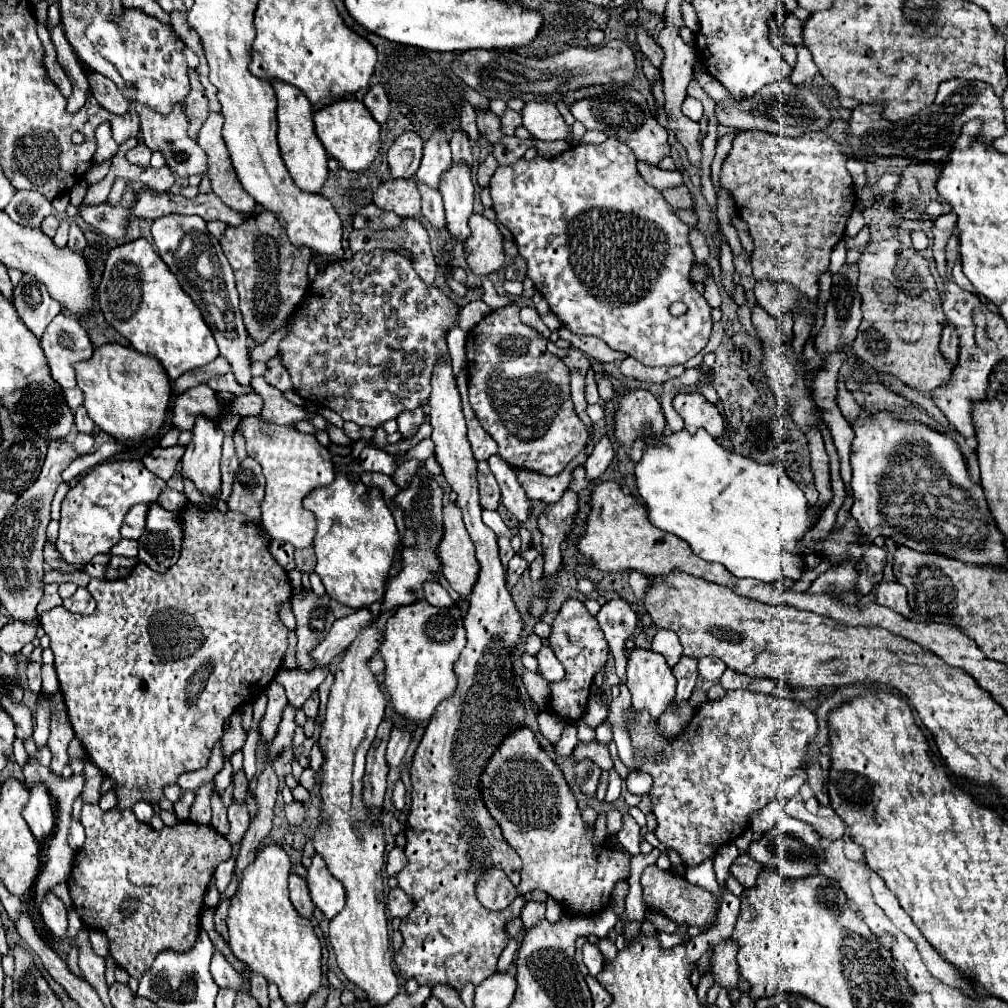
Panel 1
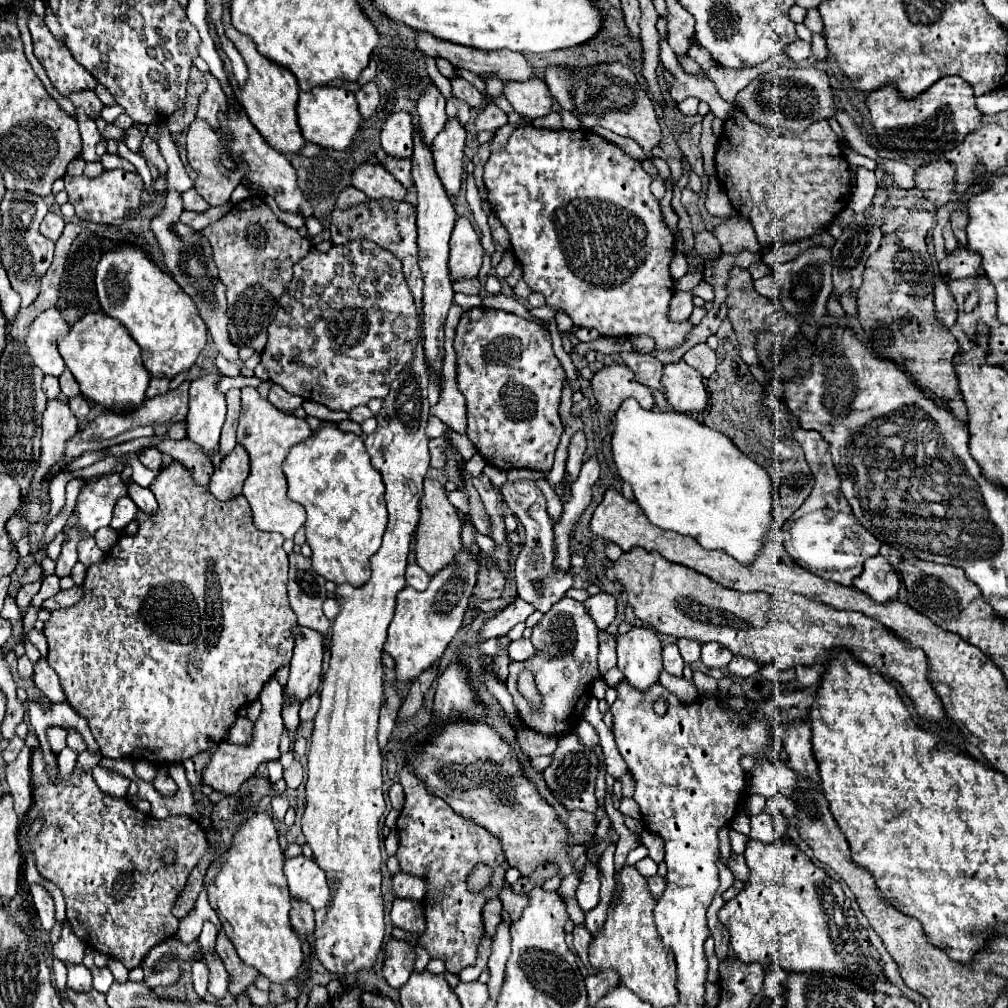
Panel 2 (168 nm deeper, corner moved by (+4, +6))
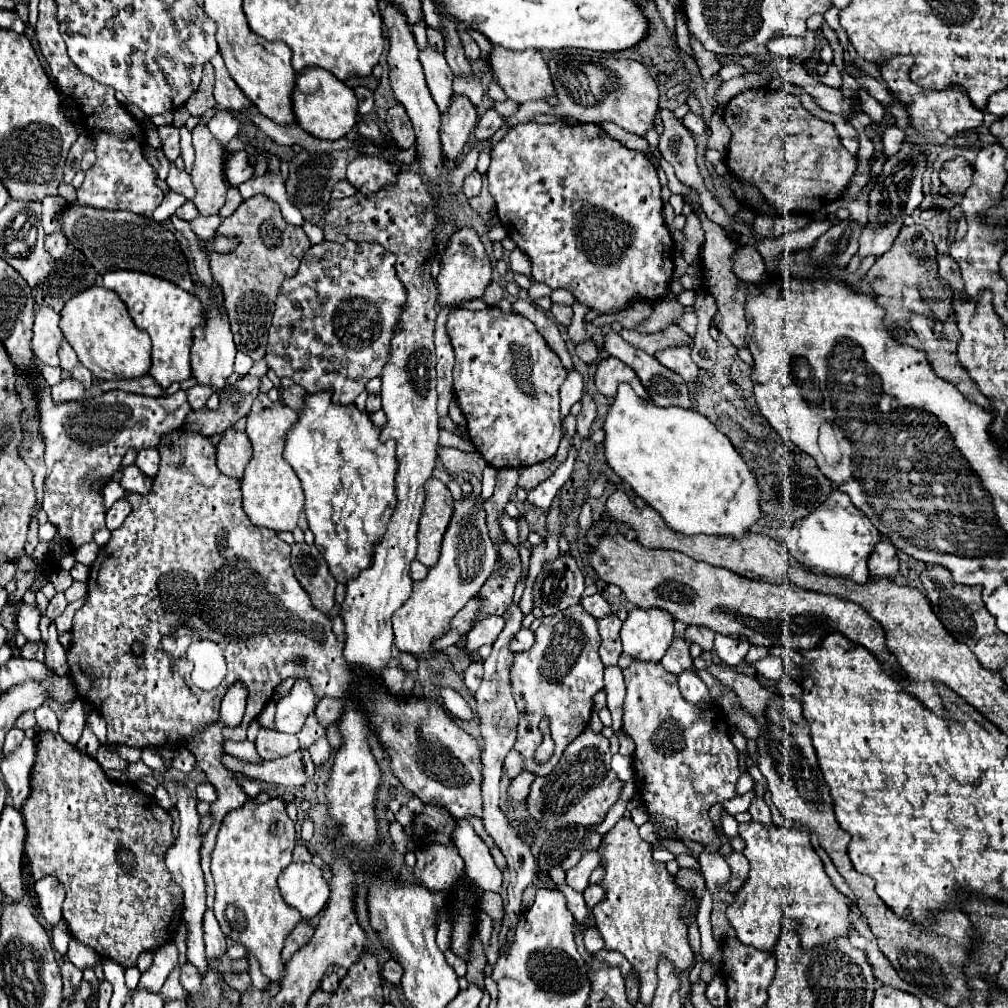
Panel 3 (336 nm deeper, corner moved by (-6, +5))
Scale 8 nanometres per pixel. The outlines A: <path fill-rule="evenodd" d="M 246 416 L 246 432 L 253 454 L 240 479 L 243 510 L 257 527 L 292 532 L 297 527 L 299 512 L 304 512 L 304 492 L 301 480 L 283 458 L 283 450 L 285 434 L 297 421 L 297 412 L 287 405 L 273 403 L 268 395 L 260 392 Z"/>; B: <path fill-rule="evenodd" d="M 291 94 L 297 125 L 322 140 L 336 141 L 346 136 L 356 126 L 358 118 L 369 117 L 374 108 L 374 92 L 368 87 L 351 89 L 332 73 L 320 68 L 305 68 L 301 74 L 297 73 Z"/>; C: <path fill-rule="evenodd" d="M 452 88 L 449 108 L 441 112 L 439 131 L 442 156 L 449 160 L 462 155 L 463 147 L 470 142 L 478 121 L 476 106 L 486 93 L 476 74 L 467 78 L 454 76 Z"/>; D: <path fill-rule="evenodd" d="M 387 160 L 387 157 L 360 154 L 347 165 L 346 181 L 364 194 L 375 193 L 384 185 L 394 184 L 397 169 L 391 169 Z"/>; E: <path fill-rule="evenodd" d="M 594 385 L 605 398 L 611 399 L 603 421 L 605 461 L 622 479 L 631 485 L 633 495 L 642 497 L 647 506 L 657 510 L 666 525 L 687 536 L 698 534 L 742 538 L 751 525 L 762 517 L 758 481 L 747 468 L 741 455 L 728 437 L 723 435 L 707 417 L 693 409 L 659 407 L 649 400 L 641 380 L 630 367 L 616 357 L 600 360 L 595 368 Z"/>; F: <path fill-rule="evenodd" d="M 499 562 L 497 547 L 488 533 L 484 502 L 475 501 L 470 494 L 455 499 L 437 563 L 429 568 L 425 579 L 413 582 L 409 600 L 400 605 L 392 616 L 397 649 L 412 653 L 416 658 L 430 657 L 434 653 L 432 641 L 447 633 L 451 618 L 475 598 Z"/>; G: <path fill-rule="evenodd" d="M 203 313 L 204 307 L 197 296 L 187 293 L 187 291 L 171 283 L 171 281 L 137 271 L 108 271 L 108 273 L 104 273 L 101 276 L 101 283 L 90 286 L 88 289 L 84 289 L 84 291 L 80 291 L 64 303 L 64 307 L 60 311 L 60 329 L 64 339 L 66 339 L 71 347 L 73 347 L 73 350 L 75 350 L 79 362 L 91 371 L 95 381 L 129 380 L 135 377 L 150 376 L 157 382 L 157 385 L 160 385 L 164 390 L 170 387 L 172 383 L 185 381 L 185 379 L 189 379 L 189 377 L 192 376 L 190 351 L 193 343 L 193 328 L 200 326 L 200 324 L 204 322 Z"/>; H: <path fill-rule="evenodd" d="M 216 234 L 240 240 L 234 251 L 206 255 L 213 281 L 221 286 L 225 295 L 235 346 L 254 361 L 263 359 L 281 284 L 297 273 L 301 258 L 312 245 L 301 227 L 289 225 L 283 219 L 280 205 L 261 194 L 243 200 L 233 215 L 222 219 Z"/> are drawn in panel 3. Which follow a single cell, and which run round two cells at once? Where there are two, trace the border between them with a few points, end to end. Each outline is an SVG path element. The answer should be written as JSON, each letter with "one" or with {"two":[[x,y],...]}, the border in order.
{"A":"one","B":{"two":[[353,89],[357,103],[359,116]]},"C":{"two":[[453,92],[465,95],[476,105]]},"D":"one","E":{"two":[[611,399],[616,392],[617,386],[621,382],[625,382],[642,398],[648,400]]},"F":"one","G":{"two":[[100,283],[121,299],[134,324],[148,335],[151,344],[148,375]]},"H":"one"}

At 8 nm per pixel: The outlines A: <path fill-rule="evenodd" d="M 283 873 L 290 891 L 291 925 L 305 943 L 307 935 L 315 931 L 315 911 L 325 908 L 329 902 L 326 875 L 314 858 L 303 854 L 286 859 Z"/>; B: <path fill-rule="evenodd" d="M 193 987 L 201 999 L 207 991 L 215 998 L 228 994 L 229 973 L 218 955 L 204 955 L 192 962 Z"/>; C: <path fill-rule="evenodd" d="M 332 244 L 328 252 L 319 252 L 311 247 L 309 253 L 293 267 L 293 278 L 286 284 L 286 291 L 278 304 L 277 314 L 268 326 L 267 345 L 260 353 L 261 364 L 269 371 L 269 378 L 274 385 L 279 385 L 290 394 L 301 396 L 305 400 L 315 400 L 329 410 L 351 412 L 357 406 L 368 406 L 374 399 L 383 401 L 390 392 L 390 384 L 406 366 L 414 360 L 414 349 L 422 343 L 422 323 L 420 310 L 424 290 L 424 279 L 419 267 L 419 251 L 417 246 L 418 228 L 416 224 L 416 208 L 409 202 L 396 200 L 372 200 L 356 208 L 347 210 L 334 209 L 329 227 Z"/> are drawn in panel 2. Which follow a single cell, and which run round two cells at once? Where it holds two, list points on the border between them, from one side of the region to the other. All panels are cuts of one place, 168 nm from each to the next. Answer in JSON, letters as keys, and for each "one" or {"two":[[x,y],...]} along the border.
{"A":{"two":[[290,897],[303,899],[315,910]]},"B":{"two":[[200,958],[208,965],[208,990]]},"C":{"two":[[333,245],[368,239],[388,249],[401,262],[405,283],[419,311]]}}

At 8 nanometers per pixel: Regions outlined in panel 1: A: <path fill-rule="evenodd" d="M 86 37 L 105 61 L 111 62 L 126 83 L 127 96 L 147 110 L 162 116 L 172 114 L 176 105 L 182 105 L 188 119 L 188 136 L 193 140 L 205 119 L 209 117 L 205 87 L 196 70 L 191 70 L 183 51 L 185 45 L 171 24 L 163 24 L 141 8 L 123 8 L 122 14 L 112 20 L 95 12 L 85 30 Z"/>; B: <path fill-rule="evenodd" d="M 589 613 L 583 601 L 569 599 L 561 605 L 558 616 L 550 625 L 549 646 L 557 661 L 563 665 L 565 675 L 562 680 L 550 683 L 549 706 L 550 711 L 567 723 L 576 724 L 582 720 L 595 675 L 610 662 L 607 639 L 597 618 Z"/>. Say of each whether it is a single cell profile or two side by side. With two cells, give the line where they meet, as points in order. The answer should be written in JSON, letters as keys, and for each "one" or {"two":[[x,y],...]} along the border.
{"A":{"two":[[190,69],[187,73],[190,88],[188,94],[181,102],[182,104]]},"B":"one"}

